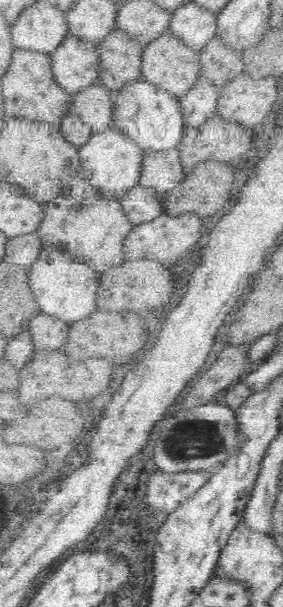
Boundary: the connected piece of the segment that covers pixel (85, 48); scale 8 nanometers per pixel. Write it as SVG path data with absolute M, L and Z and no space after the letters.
M68 33L48 56L56 84L69 94L97 83L98 51L95 43Z

